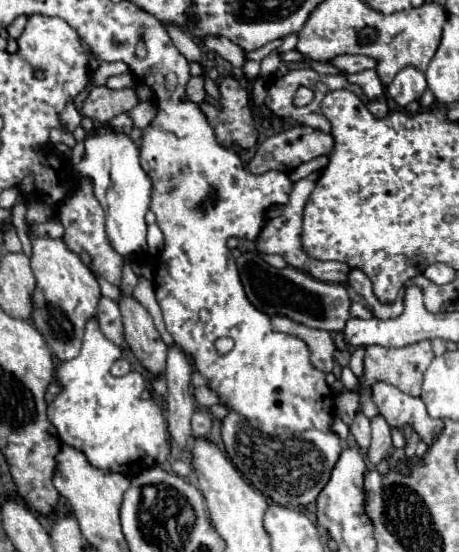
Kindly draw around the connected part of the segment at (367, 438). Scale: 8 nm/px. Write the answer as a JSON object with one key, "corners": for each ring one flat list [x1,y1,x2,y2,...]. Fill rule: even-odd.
{"corners":[[357,413,355,421,351,423,349,429,351,429,351,433,353,433,357,445,361,447,361,451,367,453,369,443,371,443,371,423,369,423,369,419,367,419,363,413]]}

